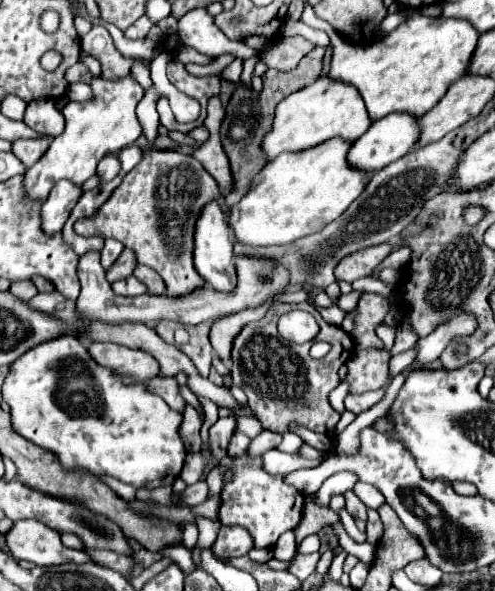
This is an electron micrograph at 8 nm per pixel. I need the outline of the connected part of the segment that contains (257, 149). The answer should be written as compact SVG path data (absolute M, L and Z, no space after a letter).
M315 47L313 53L309 53L307 57L301 59L301 63L295 67L295 71L283 73L283 71L269 69L263 75L263 89L259 93L251 91L241 81L237 83L237 89L229 99L227 113L221 123L221 143L231 161L231 173L235 179L235 189L225 195L227 207L233 207L235 203L241 201L245 191L249 191L249 183L253 181L253 175L257 175L257 171L261 171L261 167L265 167L265 163L267 163L265 153L261 151L261 139L263 139L265 131L269 131L269 127L273 125L273 111L275 111L277 103L283 97L295 93L297 89L303 89L305 85L313 83L313 79L317 79L321 75L323 55L325 55L325 47Z

